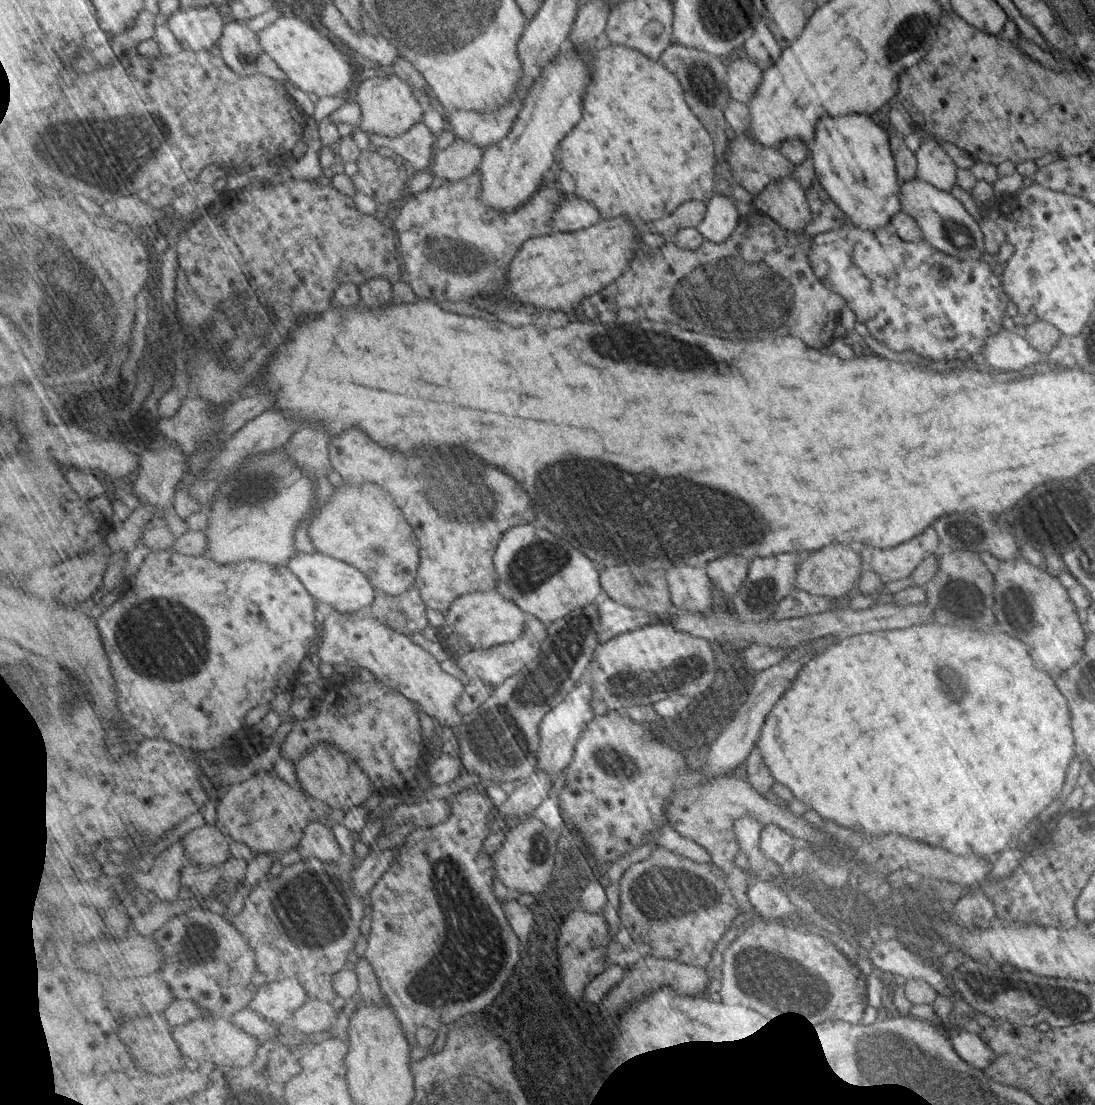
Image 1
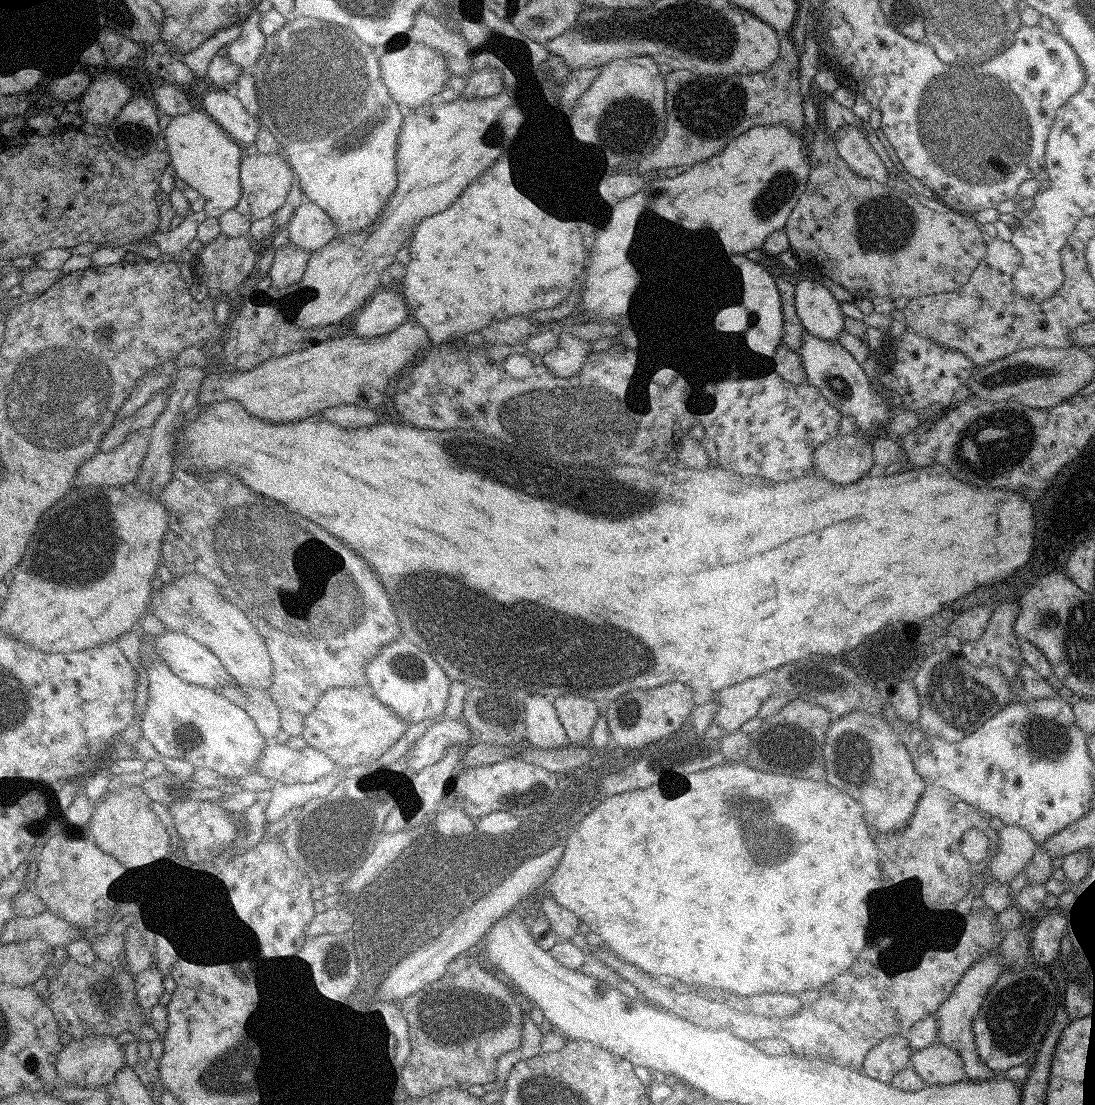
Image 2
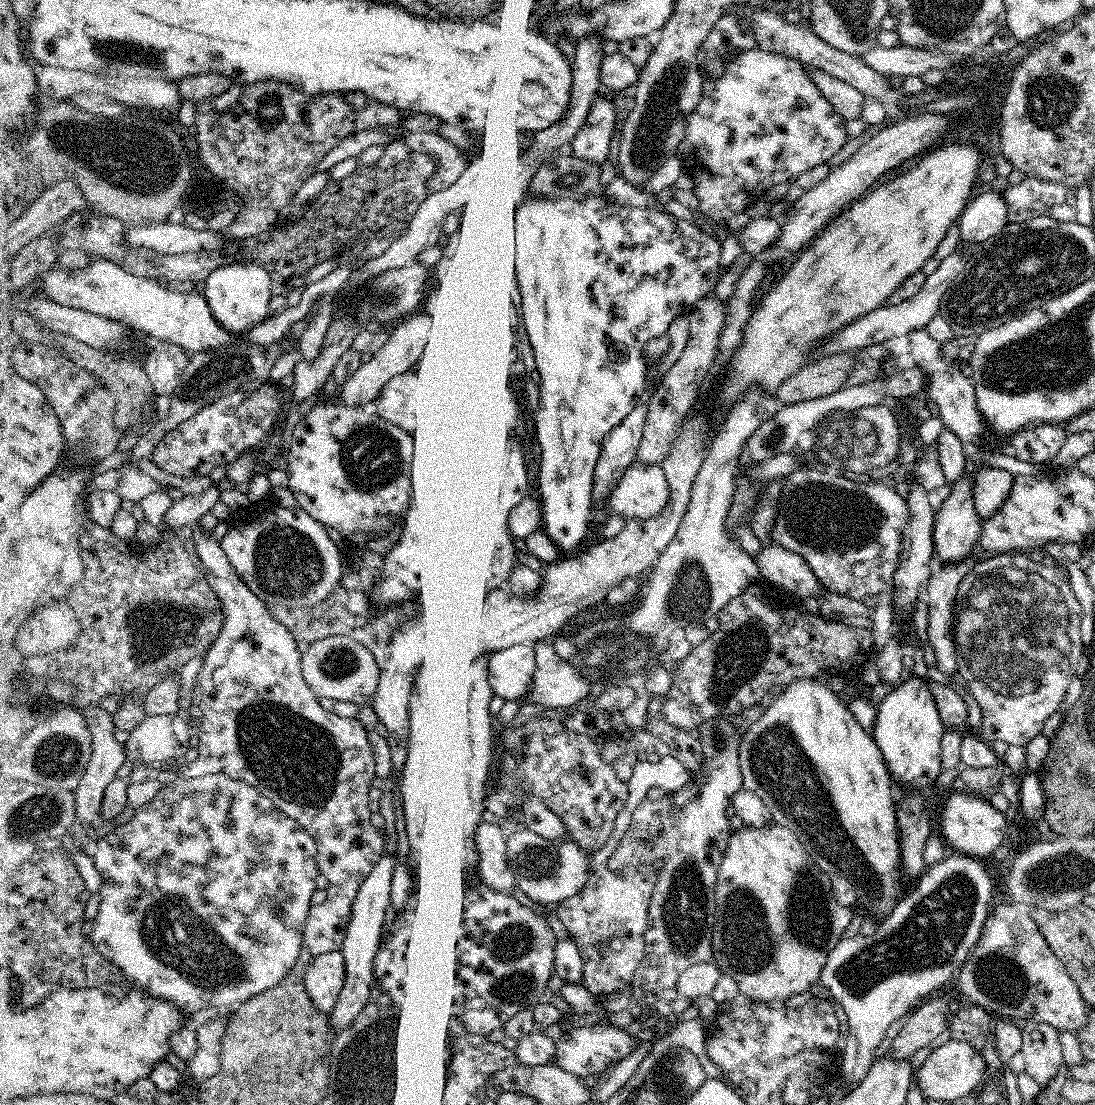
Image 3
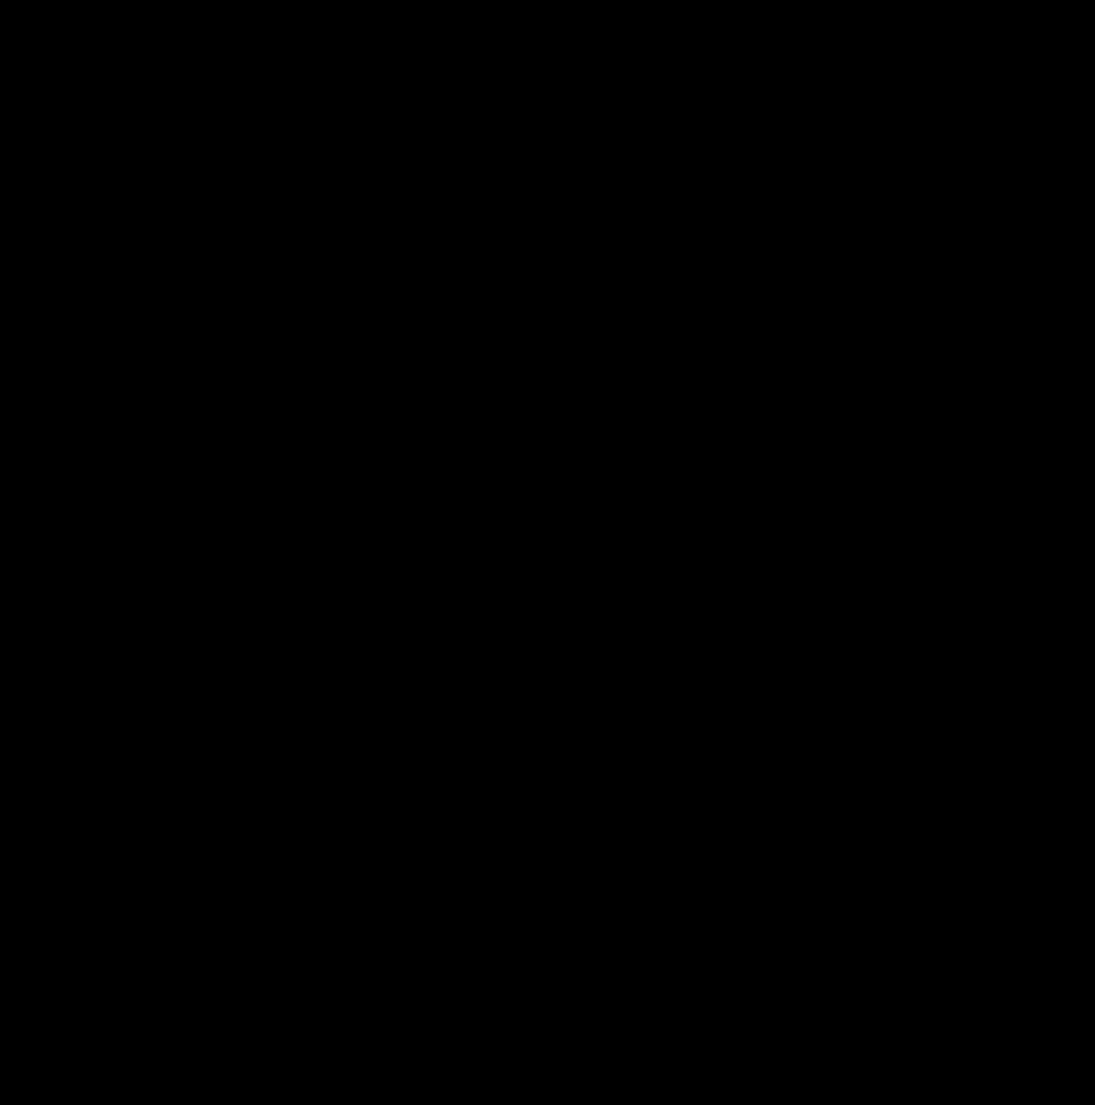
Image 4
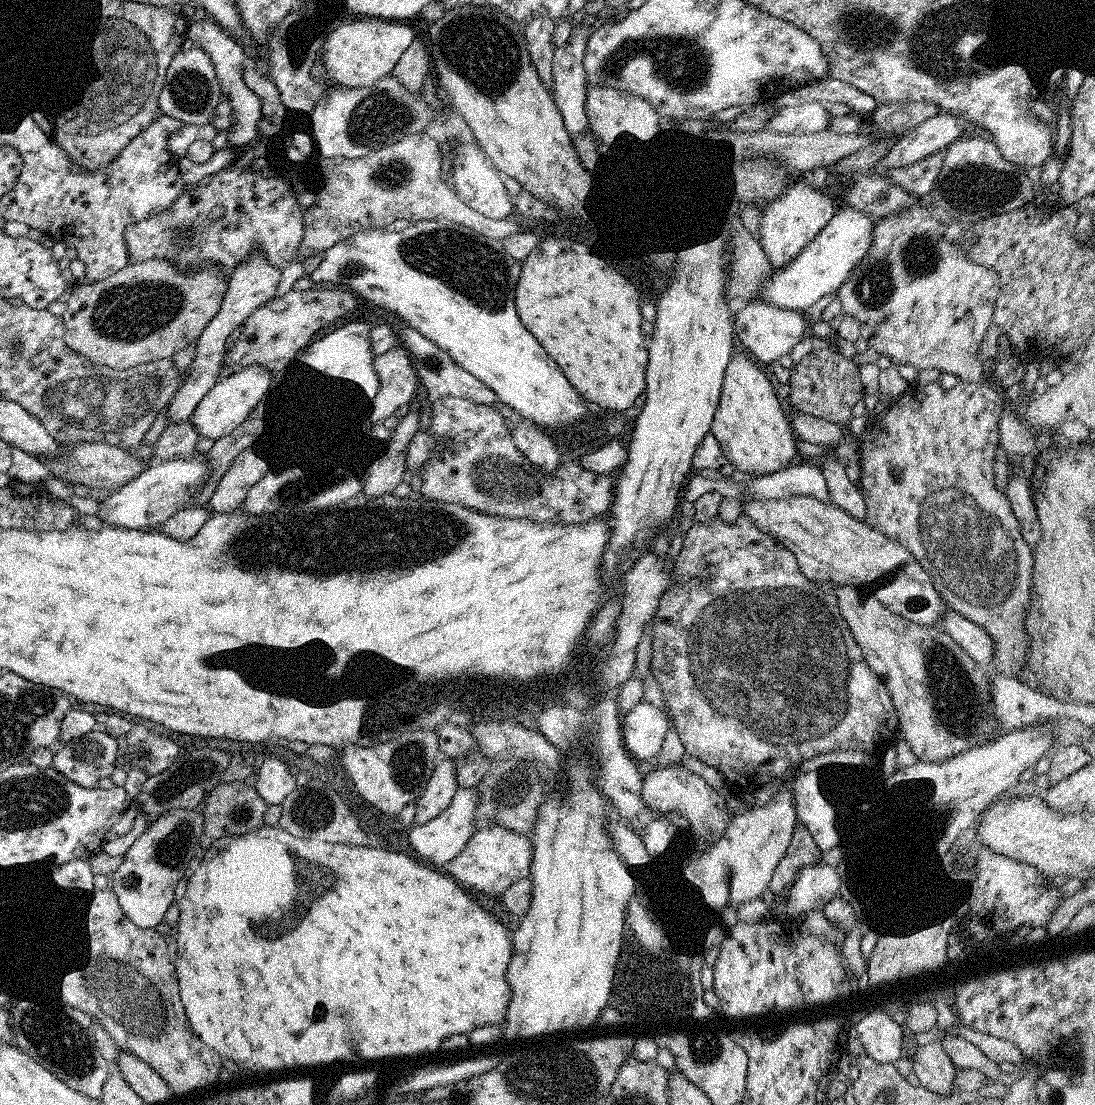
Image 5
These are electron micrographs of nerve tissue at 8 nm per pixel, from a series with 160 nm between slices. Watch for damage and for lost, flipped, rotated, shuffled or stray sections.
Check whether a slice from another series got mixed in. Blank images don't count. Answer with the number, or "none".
3

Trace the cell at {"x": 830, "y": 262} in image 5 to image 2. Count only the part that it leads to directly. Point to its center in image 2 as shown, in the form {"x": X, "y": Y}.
{"x": 201, "y": 154}

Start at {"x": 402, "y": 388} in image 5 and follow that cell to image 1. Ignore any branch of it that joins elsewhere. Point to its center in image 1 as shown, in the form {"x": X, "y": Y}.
{"x": 755, "y": 167}

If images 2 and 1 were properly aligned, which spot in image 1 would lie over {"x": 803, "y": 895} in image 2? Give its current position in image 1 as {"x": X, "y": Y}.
{"x": 991, "y": 752}

